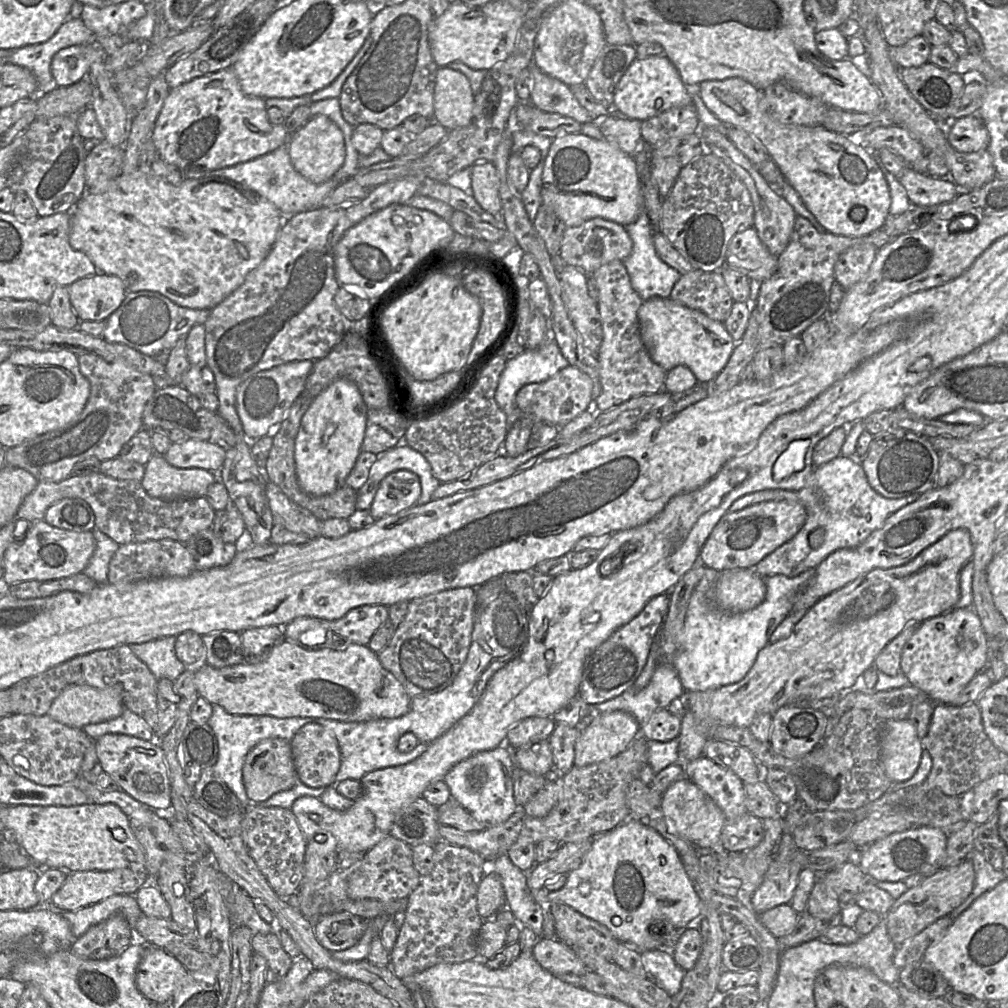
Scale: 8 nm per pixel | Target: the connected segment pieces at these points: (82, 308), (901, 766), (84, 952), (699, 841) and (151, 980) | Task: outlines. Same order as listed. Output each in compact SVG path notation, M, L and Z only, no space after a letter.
M97 274L68 286L70 303L80 321L104 321L119 308L126 296L125 286L115 275Z
M908 719L887 720L881 735L881 761L894 782L909 780L916 773L924 747Z
M115 914L90 927L69 949L80 959L106 960L118 955L131 943L130 925L121 914Z
M686 775L662 795L662 811L671 833L701 848L722 849L721 834L727 822L721 808Z
M148 946L137 966L135 982L141 994L151 1002L167 1003L185 984L187 973L165 949Z

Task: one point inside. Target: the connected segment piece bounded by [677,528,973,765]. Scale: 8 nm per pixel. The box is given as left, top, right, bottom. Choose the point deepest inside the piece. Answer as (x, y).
(839, 638)

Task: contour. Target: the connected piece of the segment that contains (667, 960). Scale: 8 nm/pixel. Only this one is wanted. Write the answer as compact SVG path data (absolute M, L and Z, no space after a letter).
M648 950L641 953L643 965L651 977L669 996L677 994L686 974L670 951Z

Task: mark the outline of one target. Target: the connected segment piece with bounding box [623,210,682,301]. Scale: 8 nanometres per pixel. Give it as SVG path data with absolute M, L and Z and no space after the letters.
M642 210L638 218L626 226L626 230L633 242L633 249L623 264L629 274L633 289L643 301L653 297L669 298L675 283L682 275L658 256L653 243L654 228L647 212Z

